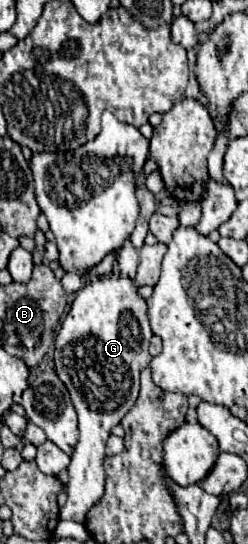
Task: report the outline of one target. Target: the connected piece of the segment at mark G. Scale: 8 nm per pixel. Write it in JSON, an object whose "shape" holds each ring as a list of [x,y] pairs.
{"shape":[[[111,274],[99,280],[89,282],[83,290],[77,292],[73,306],[61,324],[61,330],[55,340],[55,372],[67,386],[73,406],[79,416],[79,442],[75,446],[75,452],[71,456],[71,464],[67,468],[69,472],[69,486],[67,486],[67,504],[61,508],[61,520],[75,520],[83,522],[87,508],[95,504],[103,496],[105,488],[105,470],[103,470],[103,458],[105,458],[105,442],[111,434],[111,428],[115,428],[121,418],[131,410],[139,396],[139,372],[149,366],[151,354],[149,354],[149,340],[153,332],[149,326],[147,316],[147,300],[139,294],[139,286],[133,278],[125,278],[119,274]]]}

